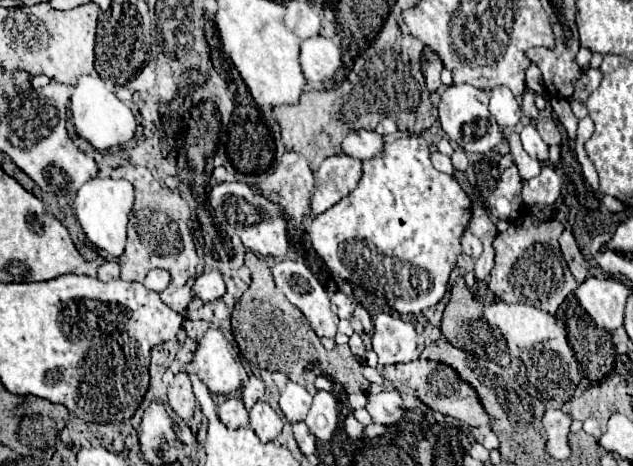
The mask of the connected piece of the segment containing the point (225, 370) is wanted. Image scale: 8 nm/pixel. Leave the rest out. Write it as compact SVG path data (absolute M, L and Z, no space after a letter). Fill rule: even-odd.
M209 329L203 335L189 368L190 372L197 373L211 393L219 395L237 391L243 377L239 351L219 329Z

